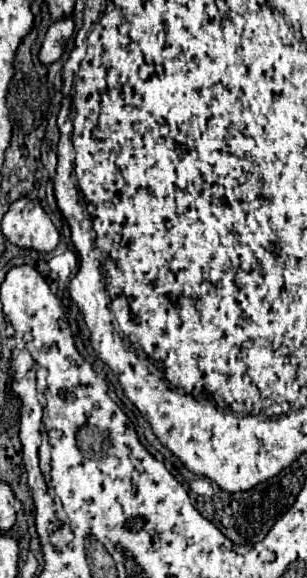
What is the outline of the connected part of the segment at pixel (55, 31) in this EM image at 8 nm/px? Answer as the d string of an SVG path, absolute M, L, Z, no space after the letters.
M72 18L66 20L58 20L58 24L52 24L46 32L46 38L42 42L42 48L38 52L38 58L42 64L50 66L52 62L56 62L62 54L64 54L64 46L66 40L74 34L74 22Z

